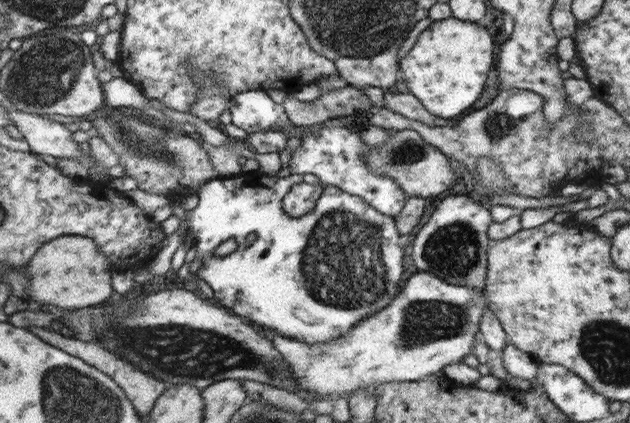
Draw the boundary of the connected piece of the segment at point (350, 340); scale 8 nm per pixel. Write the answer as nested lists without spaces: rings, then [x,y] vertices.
[[[418,270],[406,279],[405,285],[402,286],[402,292],[398,294],[398,298],[394,297],[393,300],[394,302],[389,302],[389,304],[386,305],[383,309],[370,313],[368,317],[364,317],[361,321],[358,321],[356,325],[352,326],[352,329],[349,330],[349,333],[344,333],[332,341],[310,344],[297,341],[296,339],[292,340],[292,338],[274,336],[274,346],[278,346],[276,350],[282,354],[282,358],[284,358],[283,364],[286,366],[287,371],[292,374],[292,378],[294,378],[294,382],[297,384],[297,387],[308,392],[321,394],[322,400],[337,399],[348,397],[350,393],[353,393],[354,391],[364,387],[376,386],[382,383],[389,383],[394,381],[414,382],[425,380],[429,376],[437,376],[440,374],[444,366],[456,363],[458,360],[460,360],[460,358],[465,357],[467,354],[469,354],[469,352],[472,352],[474,349],[475,339],[480,332],[479,321],[483,316],[483,310],[488,307],[483,288],[481,293],[480,289],[446,282],[444,279],[438,278],[436,275]]]

